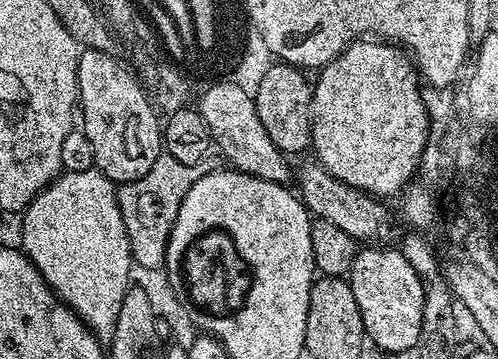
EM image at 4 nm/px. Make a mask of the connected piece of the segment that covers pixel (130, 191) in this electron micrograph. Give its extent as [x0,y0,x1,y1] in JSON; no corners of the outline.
[117,153,210,270]

